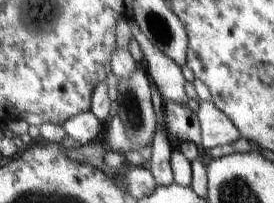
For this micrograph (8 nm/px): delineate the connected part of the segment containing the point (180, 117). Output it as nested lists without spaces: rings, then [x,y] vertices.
[[[165,101],[164,103],[164,131],[168,137],[181,143],[201,144],[201,126],[197,113],[192,113],[186,105]]]

